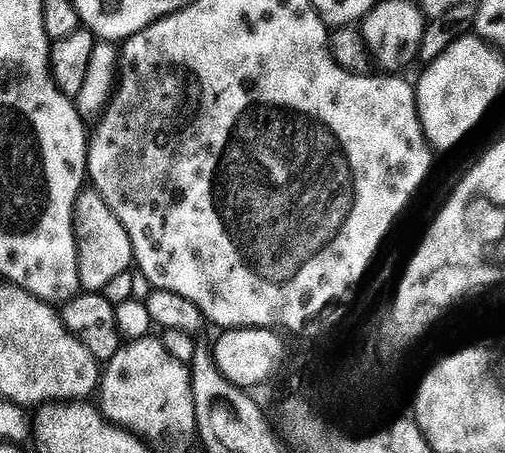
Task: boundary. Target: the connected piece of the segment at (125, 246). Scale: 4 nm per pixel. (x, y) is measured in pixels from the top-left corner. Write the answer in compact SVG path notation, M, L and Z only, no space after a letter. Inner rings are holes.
M81 201L75 207L75 243L79 246L79 281L87 293L103 293L114 279L132 270L135 254L129 233L117 221L113 209L101 201Z

